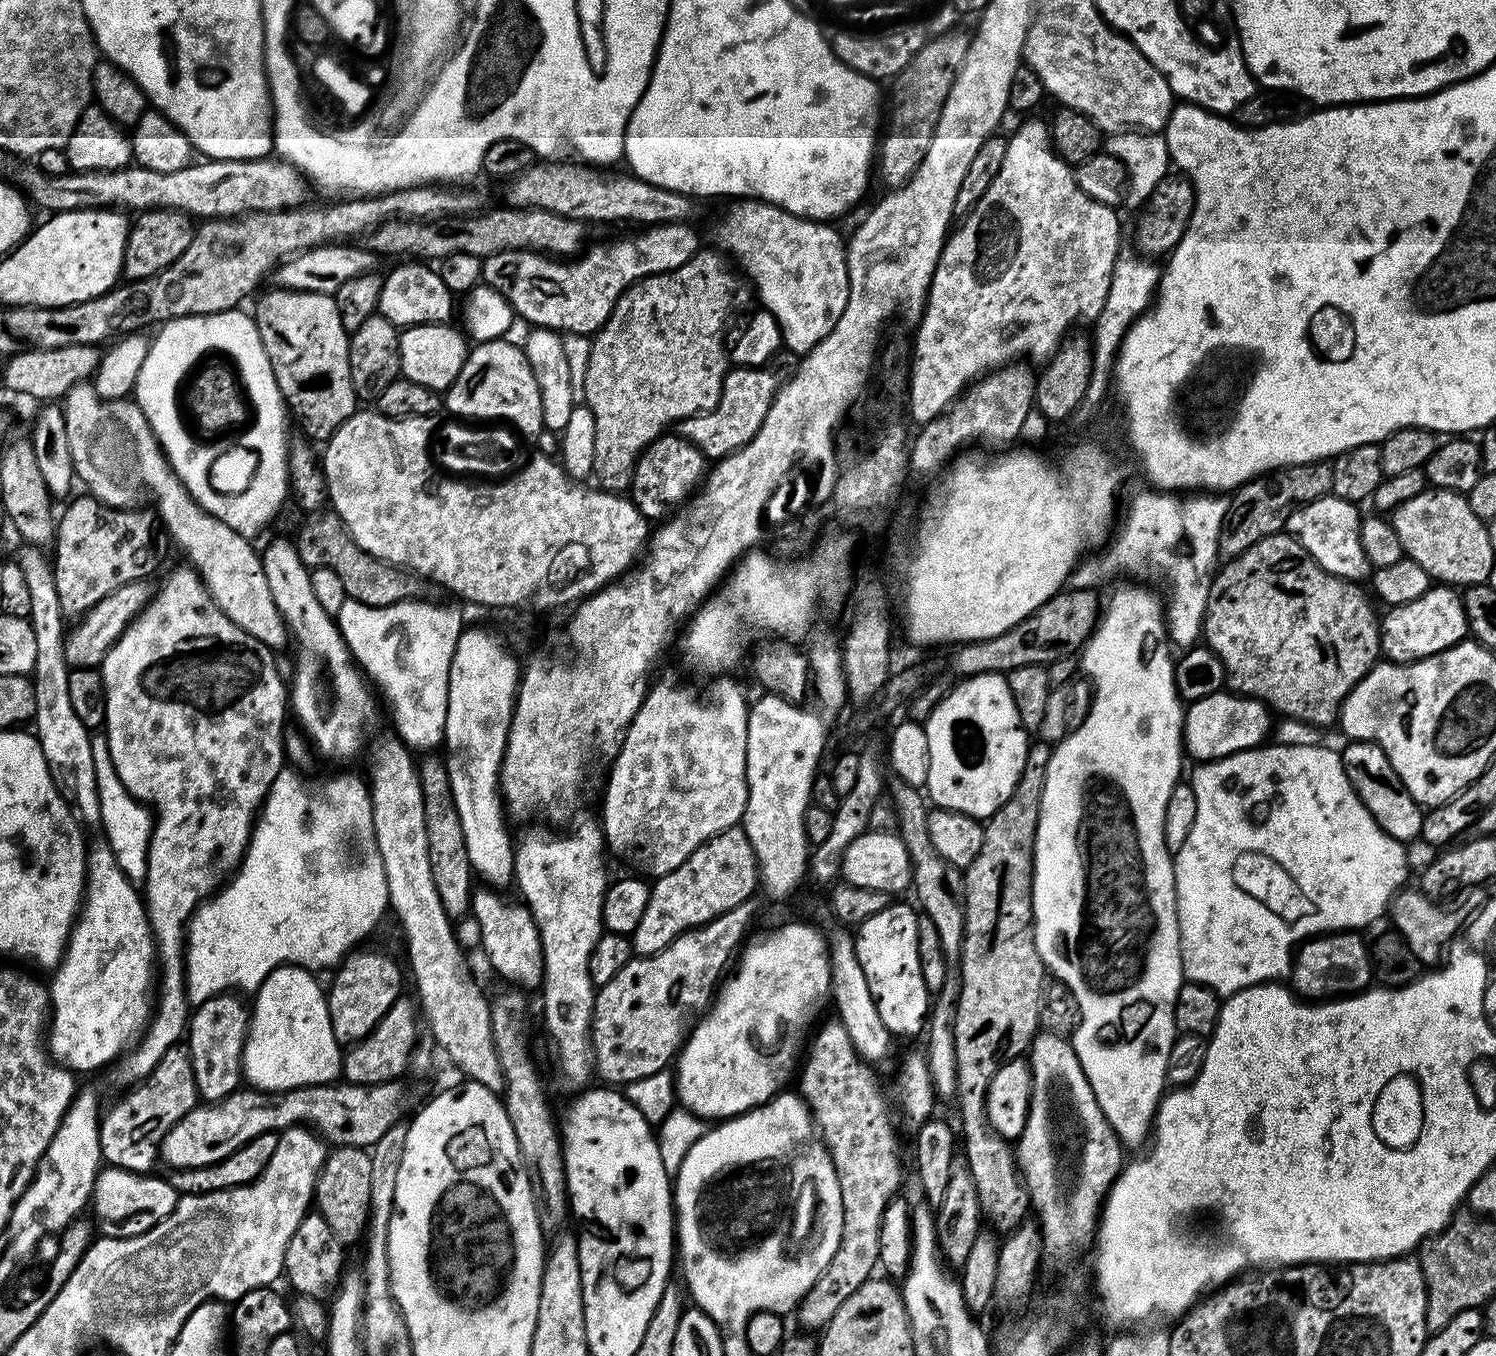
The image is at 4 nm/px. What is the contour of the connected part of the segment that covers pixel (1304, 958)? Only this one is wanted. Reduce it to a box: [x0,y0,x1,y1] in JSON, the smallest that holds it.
[1290,931,1373,998]

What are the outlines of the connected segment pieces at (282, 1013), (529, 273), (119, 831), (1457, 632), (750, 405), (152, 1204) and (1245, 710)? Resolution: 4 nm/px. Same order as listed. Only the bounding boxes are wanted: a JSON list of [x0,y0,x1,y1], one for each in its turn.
[[242,966,342,1092],[482,222,702,334],[91,732,154,884],[1380,586,1469,664],[679,366,781,462],[90,1166,178,1238],[1182,691,1269,762]]

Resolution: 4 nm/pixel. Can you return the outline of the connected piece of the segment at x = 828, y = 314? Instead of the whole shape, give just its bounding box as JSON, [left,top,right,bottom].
[716,198,848,354]

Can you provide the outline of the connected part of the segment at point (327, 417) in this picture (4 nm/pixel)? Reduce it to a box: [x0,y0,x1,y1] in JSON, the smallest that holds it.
[254,287,358,442]

